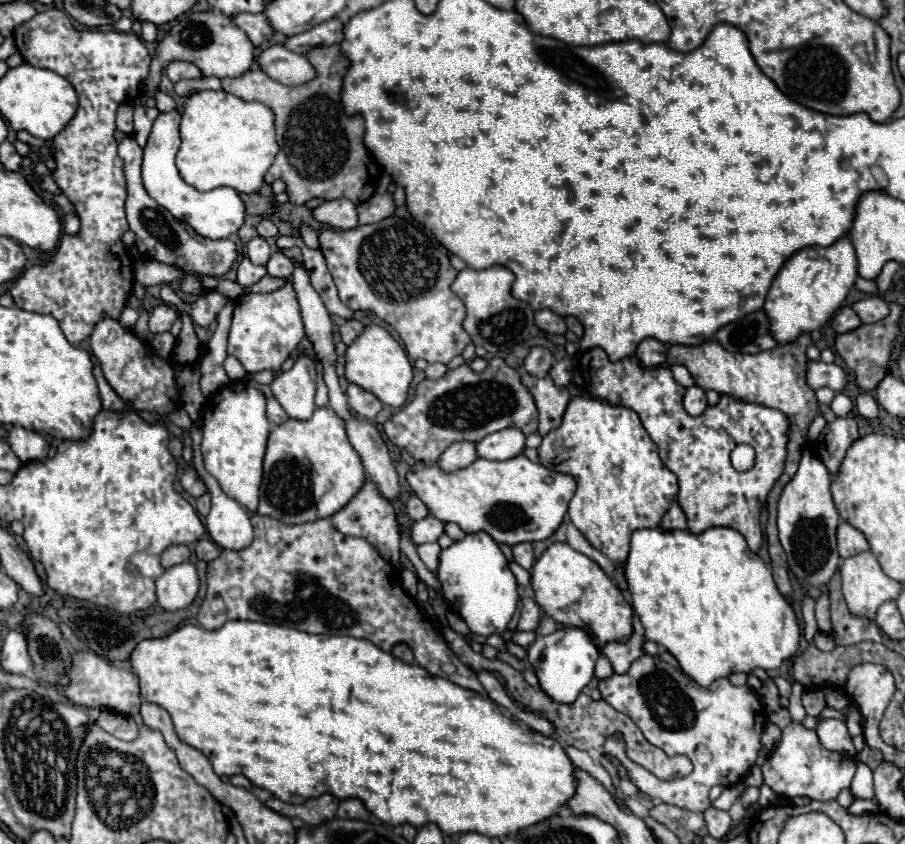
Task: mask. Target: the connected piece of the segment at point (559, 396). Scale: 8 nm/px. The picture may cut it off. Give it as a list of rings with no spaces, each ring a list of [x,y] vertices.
[[[523,374],[521,380],[523,380],[523,384],[527,384],[529,392],[535,396],[535,404],[539,410],[539,434],[545,436],[549,430],[553,430],[561,424],[563,412],[565,412],[571,396],[569,396],[567,388],[555,386],[551,376],[535,378],[531,374]]]

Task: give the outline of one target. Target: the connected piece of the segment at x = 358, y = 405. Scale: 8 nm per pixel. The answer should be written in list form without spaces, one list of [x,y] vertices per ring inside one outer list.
[[[349,384],[349,386],[347,386],[347,396],[349,396],[351,408],[353,408],[359,416],[363,416],[363,418],[373,420],[373,418],[377,416],[377,412],[383,408],[383,404],[379,402],[377,396],[373,396],[371,392],[363,390],[363,388],[357,386],[357,384]]]

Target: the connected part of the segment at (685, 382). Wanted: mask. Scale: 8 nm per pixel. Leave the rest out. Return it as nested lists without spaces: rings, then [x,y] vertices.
[[[671,366],[671,372],[673,372],[673,378],[681,384],[681,386],[685,386],[685,388],[689,388],[689,386],[693,386],[695,382],[693,382],[693,376],[687,372],[687,368],[683,368],[683,366]]]

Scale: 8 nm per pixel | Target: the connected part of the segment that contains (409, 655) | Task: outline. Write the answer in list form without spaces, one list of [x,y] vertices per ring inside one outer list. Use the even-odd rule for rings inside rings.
[[[395,644],[393,650],[391,650],[391,654],[397,656],[399,660],[403,660],[405,664],[413,664],[415,662],[413,660],[413,652],[411,652],[411,648],[407,644]]]

